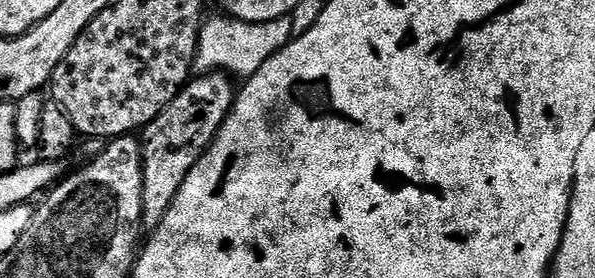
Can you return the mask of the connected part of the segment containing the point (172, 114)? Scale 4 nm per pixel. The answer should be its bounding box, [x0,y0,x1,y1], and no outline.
[141,70,235,230]

